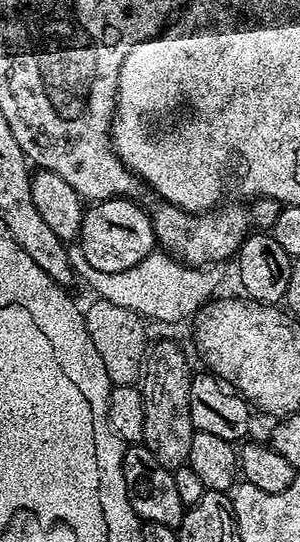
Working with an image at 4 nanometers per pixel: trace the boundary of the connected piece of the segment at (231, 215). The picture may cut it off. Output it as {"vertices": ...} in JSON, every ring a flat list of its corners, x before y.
{"vertices":[[270,197,251,200,246,204,251,204,250,209,246,205,222,203,208,213,186,213,164,200,157,204,148,209,157,248,182,264,195,267,218,267,221,261,229,257,231,260,251,233,273,230,280,208,279,202]]}

